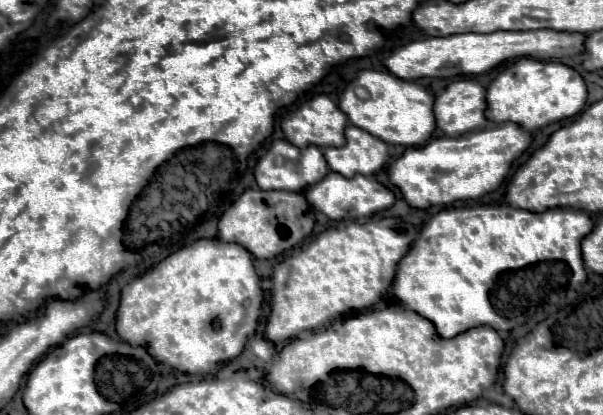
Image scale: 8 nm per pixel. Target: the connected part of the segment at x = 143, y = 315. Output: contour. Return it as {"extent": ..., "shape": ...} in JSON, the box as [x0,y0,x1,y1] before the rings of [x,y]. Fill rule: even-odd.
{"extent":[116,239,262,375],"shape":[[[200,239],[172,253],[146,275],[134,279],[122,289],[116,311],[116,333],[124,343],[132,347],[144,347],[158,363],[166,363],[188,375],[208,375],[218,367],[218,363],[228,363],[242,353],[246,339],[256,331],[260,303],[262,289],[252,265],[252,255],[236,243]]]}

